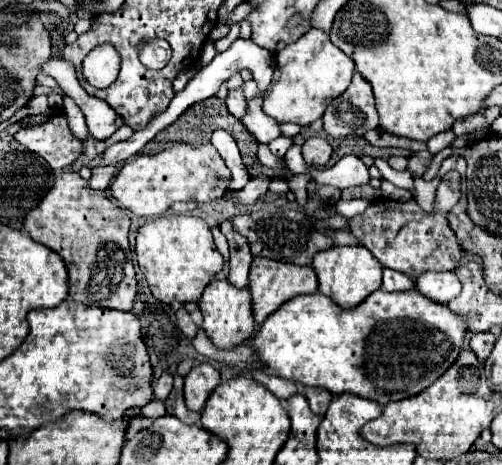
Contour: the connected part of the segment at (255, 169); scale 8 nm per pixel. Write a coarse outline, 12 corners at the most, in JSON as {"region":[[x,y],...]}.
{"region":[[204,99],[152,141],[202,145],[226,129],[238,141],[252,177],[276,177],[256,157],[258,141],[228,113],[226,101]]}

